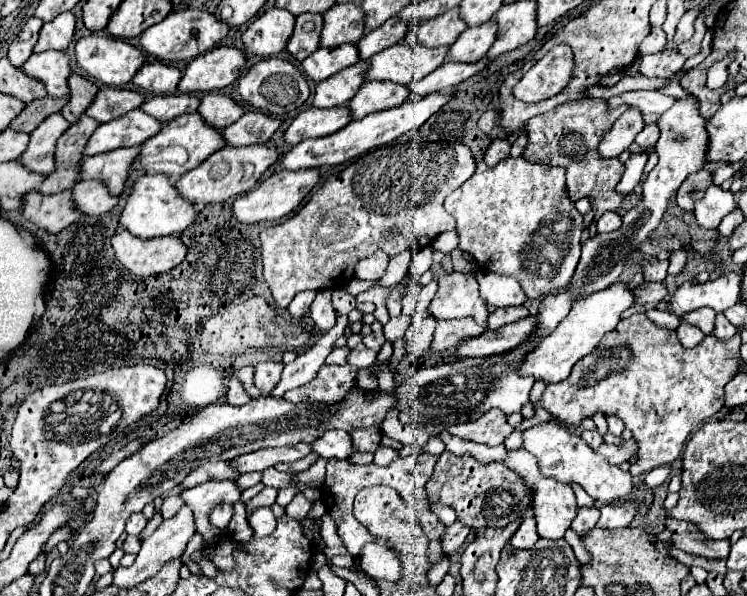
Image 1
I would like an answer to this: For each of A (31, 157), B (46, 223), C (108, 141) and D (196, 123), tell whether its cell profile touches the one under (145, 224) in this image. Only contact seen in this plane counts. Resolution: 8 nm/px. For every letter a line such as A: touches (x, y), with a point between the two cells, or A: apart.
A: apart
B: apart
C: apart
D: touches (159, 173)

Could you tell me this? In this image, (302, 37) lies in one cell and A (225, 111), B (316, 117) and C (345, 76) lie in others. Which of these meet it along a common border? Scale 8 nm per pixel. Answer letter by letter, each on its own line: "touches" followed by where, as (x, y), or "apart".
A: apart
B: apart
C: apart

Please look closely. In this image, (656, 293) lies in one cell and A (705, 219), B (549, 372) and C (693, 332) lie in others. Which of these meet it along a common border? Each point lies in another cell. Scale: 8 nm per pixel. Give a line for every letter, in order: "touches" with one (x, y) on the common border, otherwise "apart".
A: apart
B: touches (632, 304)
C: apart

